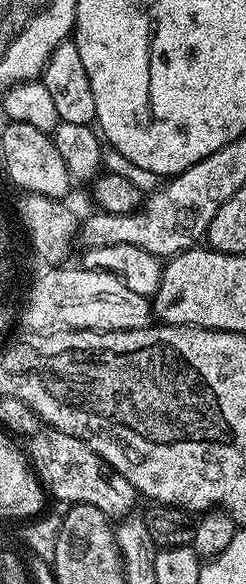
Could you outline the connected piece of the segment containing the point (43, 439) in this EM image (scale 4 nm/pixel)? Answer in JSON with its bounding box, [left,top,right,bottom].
[29,429,137,519]

